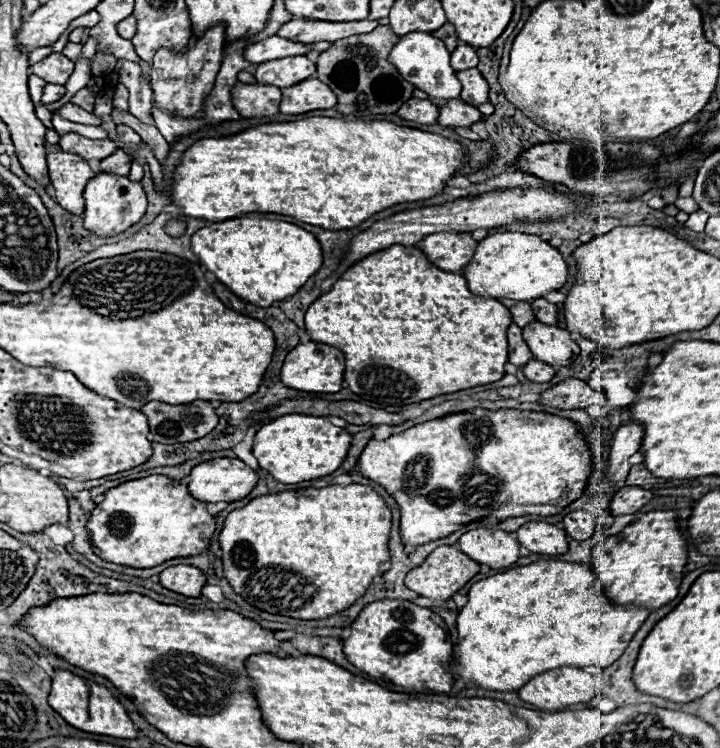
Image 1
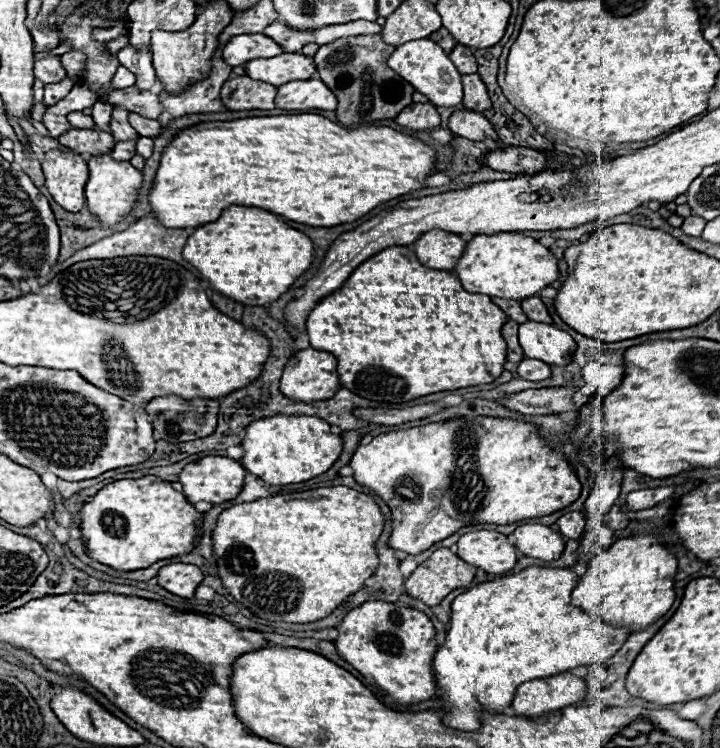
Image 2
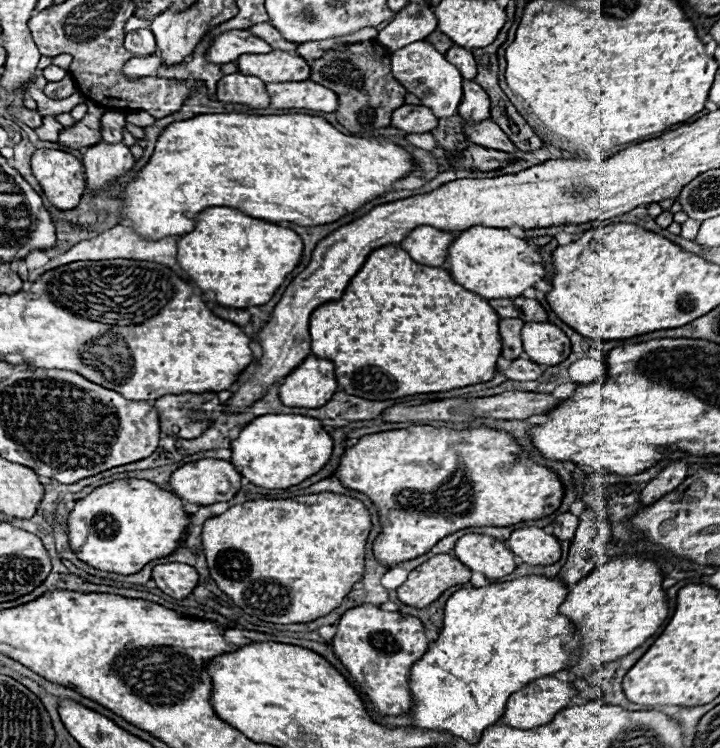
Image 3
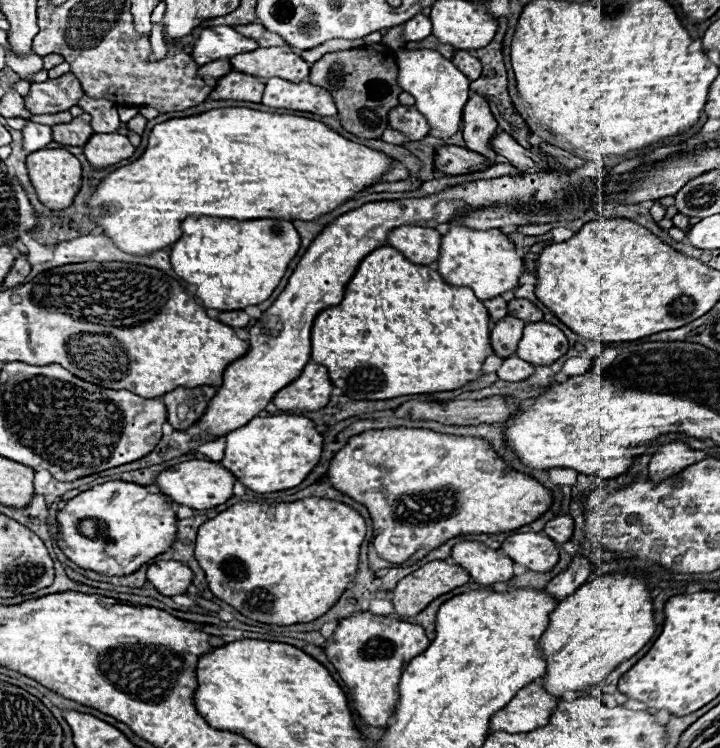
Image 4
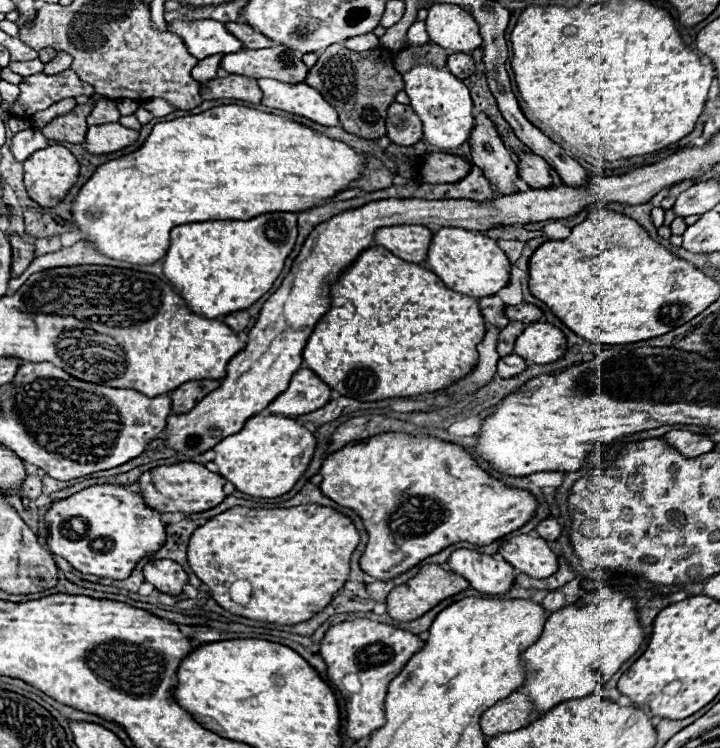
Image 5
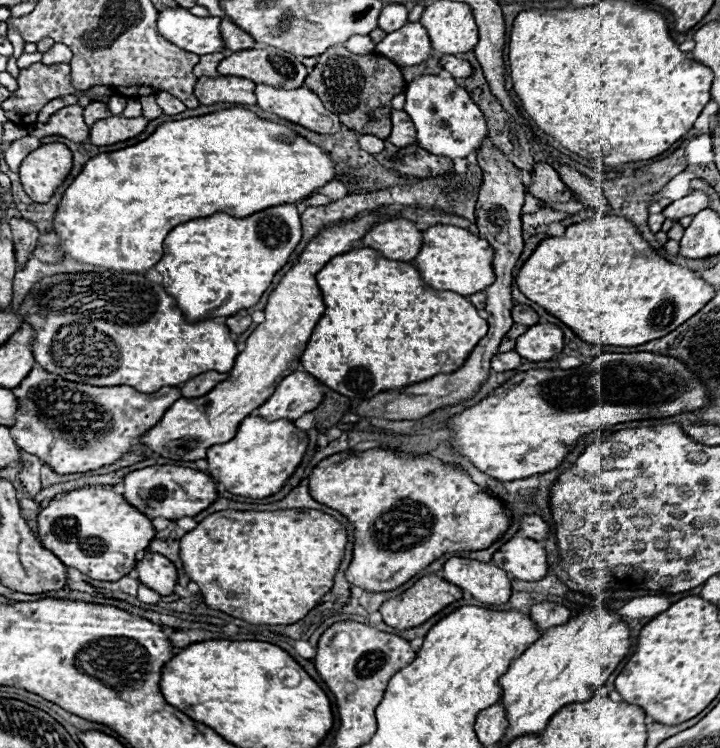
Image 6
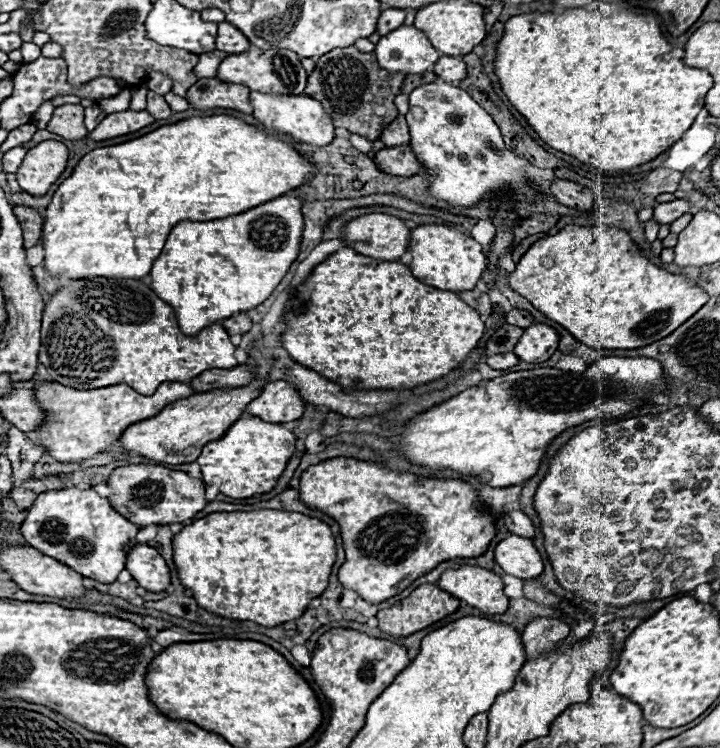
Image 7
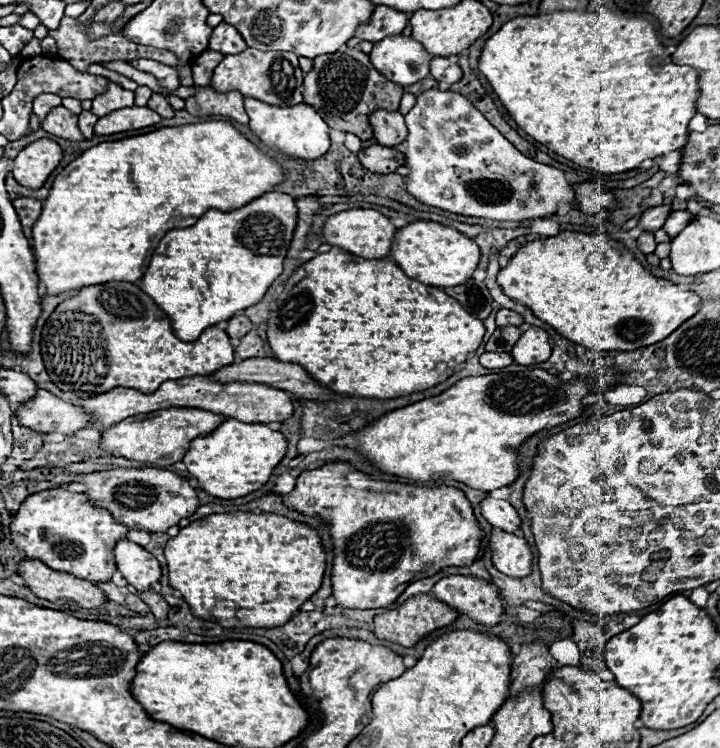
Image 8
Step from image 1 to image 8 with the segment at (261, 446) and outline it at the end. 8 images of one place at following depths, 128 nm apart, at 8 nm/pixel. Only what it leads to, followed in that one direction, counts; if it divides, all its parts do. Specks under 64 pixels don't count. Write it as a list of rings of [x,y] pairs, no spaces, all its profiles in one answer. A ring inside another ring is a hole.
[[[228,418],[212,434],[192,440],[192,446],[184,454],[182,462],[208,494],[218,498],[242,498],[260,490],[270,480],[284,454],[286,438],[282,432],[276,432],[260,422],[246,424]]]

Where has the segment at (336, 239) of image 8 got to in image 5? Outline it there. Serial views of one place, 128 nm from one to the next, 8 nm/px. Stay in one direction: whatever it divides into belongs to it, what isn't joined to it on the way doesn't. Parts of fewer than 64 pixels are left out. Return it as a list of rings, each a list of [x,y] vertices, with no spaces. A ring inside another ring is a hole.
[[[388,226],[376,232],[374,246],[390,250],[394,256],[406,262],[420,264],[428,256],[432,234],[434,232],[426,226]]]

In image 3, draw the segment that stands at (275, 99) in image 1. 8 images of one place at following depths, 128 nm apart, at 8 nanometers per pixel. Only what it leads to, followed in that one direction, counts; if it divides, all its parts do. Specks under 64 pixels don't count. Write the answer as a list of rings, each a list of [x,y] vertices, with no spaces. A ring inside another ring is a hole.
[[[228,74],[218,82],[218,100],[224,104],[246,104],[250,108],[266,108],[270,104],[266,82],[256,76]]]

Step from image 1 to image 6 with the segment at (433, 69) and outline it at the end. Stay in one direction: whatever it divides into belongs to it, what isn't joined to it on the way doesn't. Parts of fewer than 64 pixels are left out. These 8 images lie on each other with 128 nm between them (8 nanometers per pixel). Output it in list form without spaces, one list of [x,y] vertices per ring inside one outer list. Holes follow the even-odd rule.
[[[422,74],[414,78],[406,88],[406,106],[404,110],[410,114],[416,124],[418,144],[436,156],[448,158],[468,158],[476,154],[484,138],[488,136],[486,120],[480,108],[472,102],[470,94],[456,84],[454,78],[442,78],[432,74]]]

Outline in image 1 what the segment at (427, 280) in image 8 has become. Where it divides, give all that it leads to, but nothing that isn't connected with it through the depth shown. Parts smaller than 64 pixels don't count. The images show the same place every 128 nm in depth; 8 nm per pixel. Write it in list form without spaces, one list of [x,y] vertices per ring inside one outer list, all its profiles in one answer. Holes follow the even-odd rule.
[[[498,232],[478,242],[472,262],[464,268],[468,288],[476,296],[536,300],[552,290],[560,290],[568,280],[568,264],[562,254],[534,234]]]

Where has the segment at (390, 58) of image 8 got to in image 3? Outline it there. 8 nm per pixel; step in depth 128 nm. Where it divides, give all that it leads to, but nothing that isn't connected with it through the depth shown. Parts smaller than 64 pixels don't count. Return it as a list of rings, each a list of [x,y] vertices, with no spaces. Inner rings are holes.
[[[408,2],[390,24],[378,32],[376,40],[388,50],[404,48],[406,44],[424,40],[436,30],[436,16],[430,6]]]

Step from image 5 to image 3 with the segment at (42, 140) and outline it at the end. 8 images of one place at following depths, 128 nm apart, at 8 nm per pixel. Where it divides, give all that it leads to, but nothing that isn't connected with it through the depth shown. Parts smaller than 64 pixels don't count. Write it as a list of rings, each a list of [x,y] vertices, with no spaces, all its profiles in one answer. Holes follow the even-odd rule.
[[[44,116],[44,124],[42,124],[40,128],[36,128],[36,134],[38,134],[42,140],[56,142],[60,130],[62,130],[62,124],[58,124],[58,122],[54,120],[54,116]]]

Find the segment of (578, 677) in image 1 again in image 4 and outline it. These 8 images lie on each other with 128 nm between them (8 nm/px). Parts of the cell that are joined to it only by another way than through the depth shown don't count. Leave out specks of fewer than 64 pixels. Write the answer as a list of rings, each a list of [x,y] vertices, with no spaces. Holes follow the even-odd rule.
[[[528,684],[516,692],[506,708],[496,712],[490,718],[490,730],[504,732],[530,732],[538,726],[544,726],[554,708],[558,706],[558,698],[550,696],[542,684]]]

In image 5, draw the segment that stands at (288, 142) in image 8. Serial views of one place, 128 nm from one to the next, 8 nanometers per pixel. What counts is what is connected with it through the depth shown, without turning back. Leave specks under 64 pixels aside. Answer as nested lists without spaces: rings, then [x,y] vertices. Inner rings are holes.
[[[262,78],[262,80],[258,80],[258,84],[264,92],[264,98],[262,98],[264,106],[300,114],[300,116],[306,116],[324,126],[338,124],[338,114],[336,114],[334,106],[330,106],[324,100],[324,96],[316,88],[308,86],[306,82],[286,84],[286,82]]]

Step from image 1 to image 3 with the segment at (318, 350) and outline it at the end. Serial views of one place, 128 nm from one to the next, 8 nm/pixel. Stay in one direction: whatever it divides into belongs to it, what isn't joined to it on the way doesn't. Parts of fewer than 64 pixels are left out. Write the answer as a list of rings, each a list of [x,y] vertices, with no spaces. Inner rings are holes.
[[[310,354],[280,384],[280,400],[296,408],[320,408],[336,392],[334,364]]]

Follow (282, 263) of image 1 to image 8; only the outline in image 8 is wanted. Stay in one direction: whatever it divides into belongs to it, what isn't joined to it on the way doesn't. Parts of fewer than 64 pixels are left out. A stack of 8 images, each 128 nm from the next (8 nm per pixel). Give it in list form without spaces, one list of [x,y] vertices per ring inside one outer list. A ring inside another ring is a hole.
[[[266,192],[234,212],[208,210],[194,226],[166,232],[150,258],[140,288],[170,316],[174,334],[184,342],[194,342],[202,330],[222,320],[230,320],[234,312],[246,310],[264,298],[272,282],[282,274],[282,262],[290,248],[296,222],[298,208],[294,208],[294,198],[280,192]]]

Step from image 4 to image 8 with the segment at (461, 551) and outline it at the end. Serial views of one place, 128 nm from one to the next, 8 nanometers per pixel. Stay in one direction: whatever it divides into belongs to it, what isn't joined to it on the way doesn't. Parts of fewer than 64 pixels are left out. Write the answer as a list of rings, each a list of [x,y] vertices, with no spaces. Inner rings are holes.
[[[444,576],[434,584],[432,594],[484,626],[498,624],[500,616],[504,614],[504,604],[498,588],[480,576]]]

